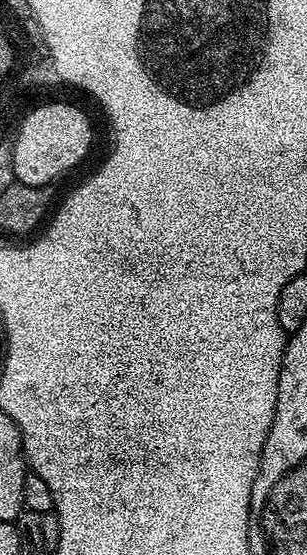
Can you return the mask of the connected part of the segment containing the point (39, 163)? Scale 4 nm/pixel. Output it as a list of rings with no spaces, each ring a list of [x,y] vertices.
[[[39,103],[34,116],[22,128],[22,140],[16,142],[17,177],[28,186],[50,186],[70,172],[90,152],[94,132],[90,120],[74,104]]]

